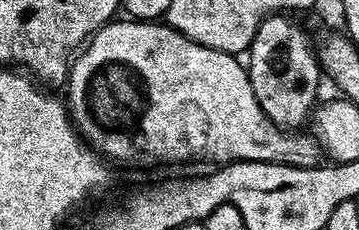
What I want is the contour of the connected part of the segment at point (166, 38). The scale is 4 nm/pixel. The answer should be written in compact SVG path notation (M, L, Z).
M115 18L110 23L98 29L84 47L75 55L70 66L70 100L68 99L68 111L74 127L84 137L87 144L95 152L111 161L119 160L122 164L154 164L157 160L190 160L193 156L207 156L214 162L233 162L236 160L251 160L252 162L272 162L273 164L287 164L297 168L316 168L323 163L324 153L321 144L310 134L305 136L302 130L287 130L280 128L278 124L260 110L260 102L256 102L256 96L252 94L250 74L245 63L242 64L237 55L220 50L212 50L208 46L200 46L200 42L192 42L184 34L170 27L165 22L151 22L149 20L136 20L133 18Z

